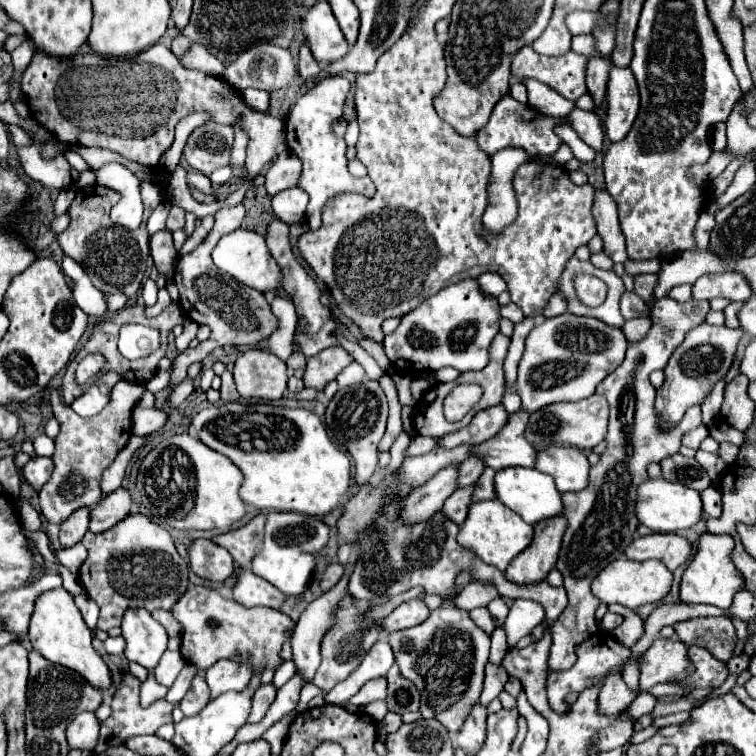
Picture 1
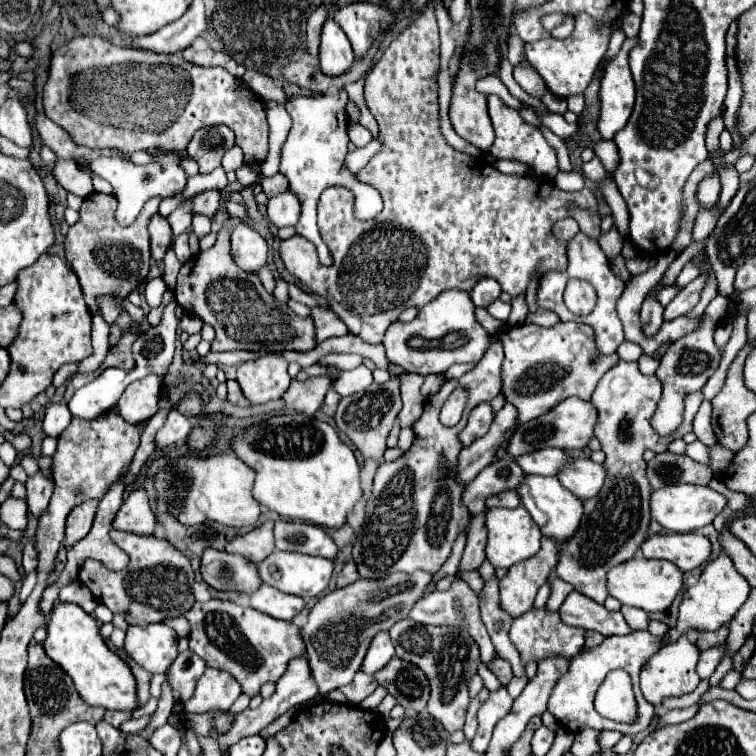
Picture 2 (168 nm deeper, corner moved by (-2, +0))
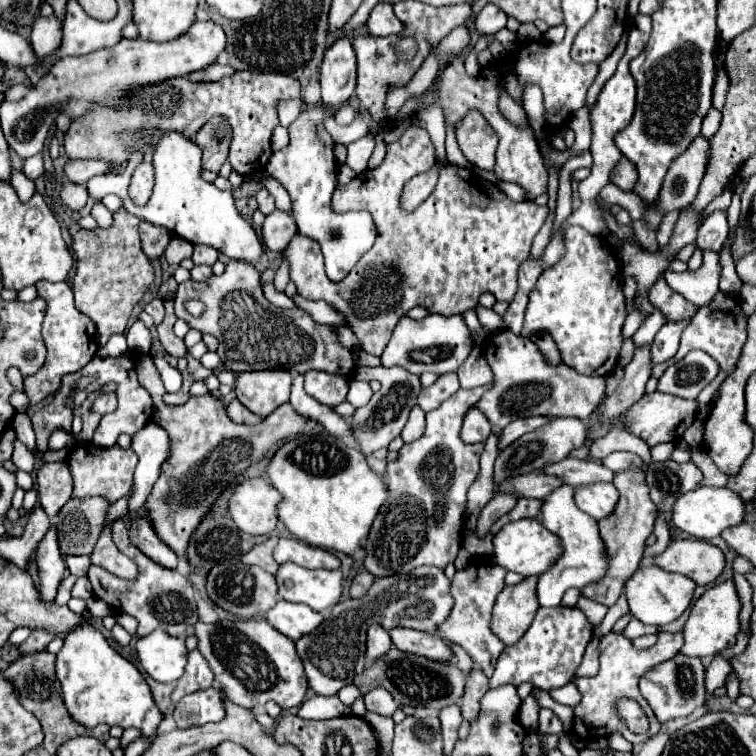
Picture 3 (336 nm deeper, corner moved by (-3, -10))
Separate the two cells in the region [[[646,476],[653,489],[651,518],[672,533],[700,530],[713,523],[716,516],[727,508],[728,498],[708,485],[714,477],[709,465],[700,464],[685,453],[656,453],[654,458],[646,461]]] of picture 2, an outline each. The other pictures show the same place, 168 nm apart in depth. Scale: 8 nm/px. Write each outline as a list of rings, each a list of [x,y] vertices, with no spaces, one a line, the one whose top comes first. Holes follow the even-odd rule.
[[[665,451],[646,461],[646,476],[655,491],[672,484],[708,485],[714,474],[709,465],[700,464],[685,453]]]
[[[672,484],[653,491],[651,518],[672,533],[694,532],[713,523],[720,512],[727,508],[728,498],[709,485]]]

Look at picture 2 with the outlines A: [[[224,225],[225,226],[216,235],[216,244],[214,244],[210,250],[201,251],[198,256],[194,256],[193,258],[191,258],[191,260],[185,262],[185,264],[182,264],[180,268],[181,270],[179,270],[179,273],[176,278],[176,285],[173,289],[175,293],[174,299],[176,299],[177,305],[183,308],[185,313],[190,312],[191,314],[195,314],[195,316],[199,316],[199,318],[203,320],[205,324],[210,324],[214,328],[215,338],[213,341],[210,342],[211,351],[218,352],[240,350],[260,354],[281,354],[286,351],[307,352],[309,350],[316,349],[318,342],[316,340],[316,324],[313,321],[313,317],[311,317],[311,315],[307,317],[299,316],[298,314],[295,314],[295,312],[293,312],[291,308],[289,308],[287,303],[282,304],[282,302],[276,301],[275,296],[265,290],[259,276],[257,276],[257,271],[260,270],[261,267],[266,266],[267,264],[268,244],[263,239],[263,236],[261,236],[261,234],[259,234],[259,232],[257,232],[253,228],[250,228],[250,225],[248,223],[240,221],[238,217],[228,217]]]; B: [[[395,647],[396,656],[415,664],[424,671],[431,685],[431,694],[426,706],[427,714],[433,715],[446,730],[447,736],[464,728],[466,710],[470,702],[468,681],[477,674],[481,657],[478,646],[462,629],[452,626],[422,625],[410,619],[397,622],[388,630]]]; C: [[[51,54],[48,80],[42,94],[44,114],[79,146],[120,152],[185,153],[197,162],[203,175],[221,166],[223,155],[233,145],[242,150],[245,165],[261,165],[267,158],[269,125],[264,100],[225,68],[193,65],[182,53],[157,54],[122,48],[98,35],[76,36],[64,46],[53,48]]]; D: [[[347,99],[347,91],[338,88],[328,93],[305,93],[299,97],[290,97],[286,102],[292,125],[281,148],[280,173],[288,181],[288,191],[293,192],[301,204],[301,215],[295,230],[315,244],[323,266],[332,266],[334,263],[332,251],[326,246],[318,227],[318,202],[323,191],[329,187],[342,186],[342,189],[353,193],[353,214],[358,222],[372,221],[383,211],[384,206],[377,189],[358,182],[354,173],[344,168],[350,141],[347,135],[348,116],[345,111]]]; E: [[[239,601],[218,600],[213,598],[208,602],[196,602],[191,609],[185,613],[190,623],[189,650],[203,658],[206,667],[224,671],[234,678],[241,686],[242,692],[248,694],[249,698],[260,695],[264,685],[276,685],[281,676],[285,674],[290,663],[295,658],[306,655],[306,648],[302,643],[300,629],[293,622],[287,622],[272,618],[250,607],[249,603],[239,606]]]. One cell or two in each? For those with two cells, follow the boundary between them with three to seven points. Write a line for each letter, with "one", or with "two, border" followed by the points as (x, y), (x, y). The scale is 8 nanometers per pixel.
A: two, border (239, 220), (230, 232), (230, 253), (232, 258), (243, 269), (256, 273)
B: one
C: two, border (234, 144), (233, 133), (223, 123), (217, 123), (201, 127), (190, 138), (185, 152)
D: one
E: one

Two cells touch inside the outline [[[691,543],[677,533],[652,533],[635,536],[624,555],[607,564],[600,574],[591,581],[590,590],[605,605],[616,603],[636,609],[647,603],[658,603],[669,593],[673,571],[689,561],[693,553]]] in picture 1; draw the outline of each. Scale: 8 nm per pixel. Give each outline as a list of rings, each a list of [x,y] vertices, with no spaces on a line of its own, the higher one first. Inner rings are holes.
[[[652,533],[648,536],[635,536],[624,551],[624,558],[638,562],[660,560],[671,573],[693,553],[691,543],[677,533]]]
[[[622,556],[601,570],[600,574],[591,581],[590,590],[605,605],[622,604],[626,608],[634,610],[638,606],[661,601],[669,593],[672,581],[673,573],[667,570],[660,560],[649,559],[638,562]]]

